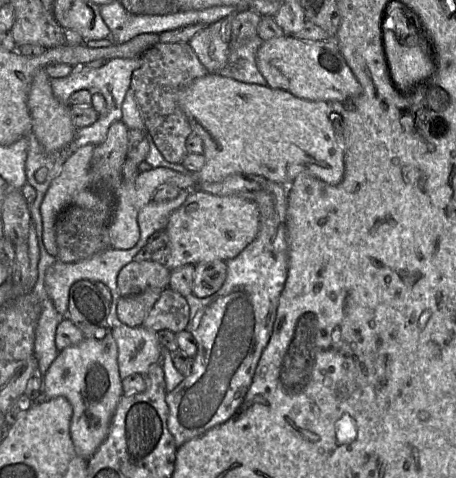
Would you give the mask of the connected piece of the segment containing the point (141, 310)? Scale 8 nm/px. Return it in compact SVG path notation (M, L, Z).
M151 289L135 295L121 296L116 306L119 320L130 327L142 326L161 293L161 289Z

